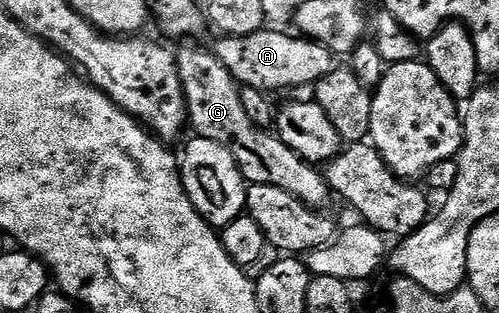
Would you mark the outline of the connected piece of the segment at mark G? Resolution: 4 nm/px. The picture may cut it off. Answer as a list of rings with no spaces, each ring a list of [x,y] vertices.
[[[186,42],[179,48],[182,49],[177,49],[176,63],[186,99],[188,124],[191,129],[194,127],[193,135],[220,142],[220,146],[236,158],[247,185],[276,186],[304,201],[309,208],[325,209],[325,204],[332,200],[325,175],[292,151],[273,131],[258,128],[256,122],[248,118],[248,110],[244,110],[242,101],[242,88],[232,74],[228,74],[224,62],[220,62],[209,47],[201,48],[198,42]]]

